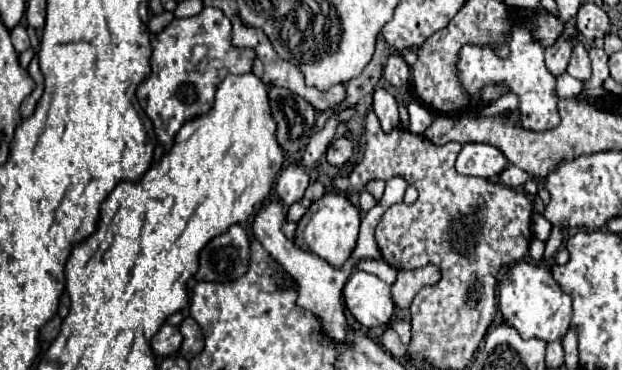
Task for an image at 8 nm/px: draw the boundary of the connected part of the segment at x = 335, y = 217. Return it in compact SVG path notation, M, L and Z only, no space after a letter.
M337 192L325 194L323 198L315 200L311 204L311 208L307 210L307 214L299 220L297 234L295 234L295 244L301 250L309 250L309 252L317 254L319 258L327 260L331 266L339 268L351 256L351 252L357 244L359 222L361 222L359 210L345 196L341 196Z

